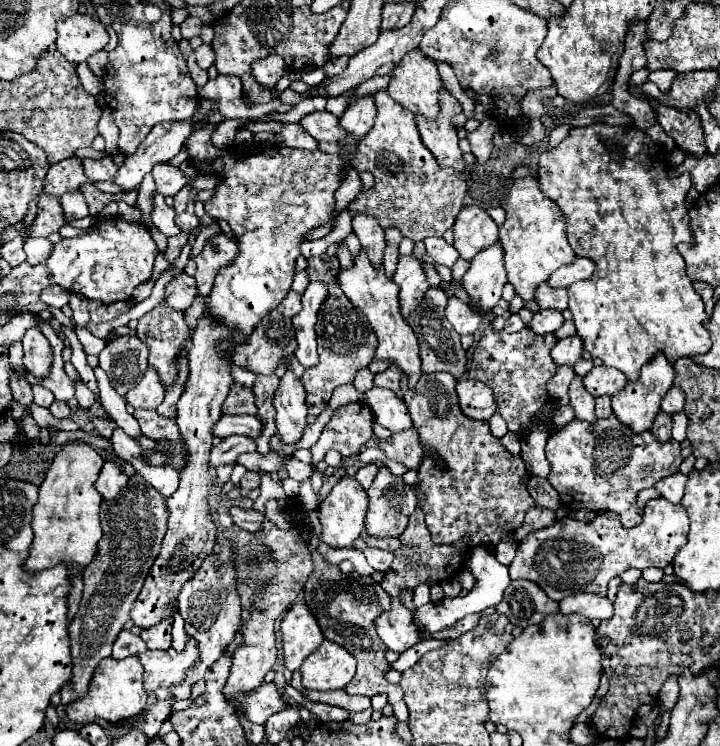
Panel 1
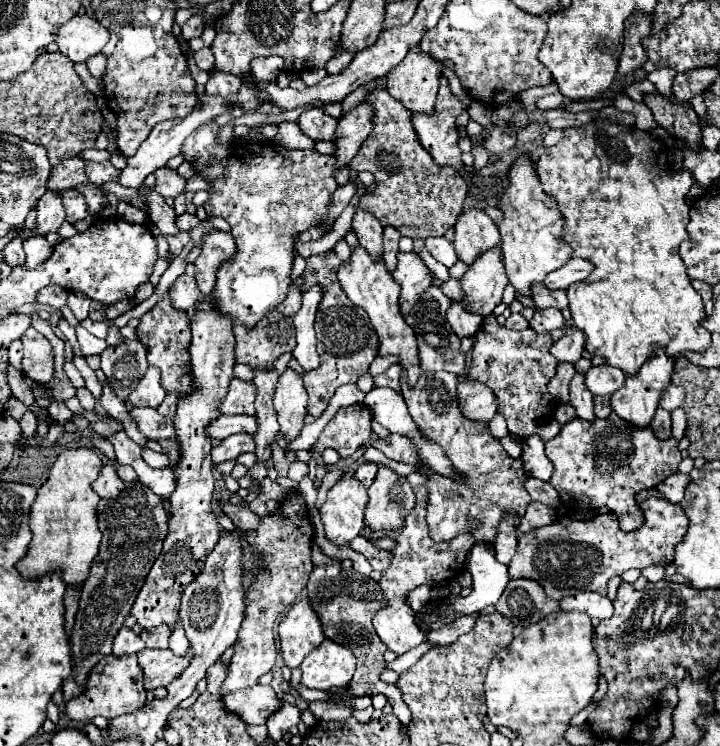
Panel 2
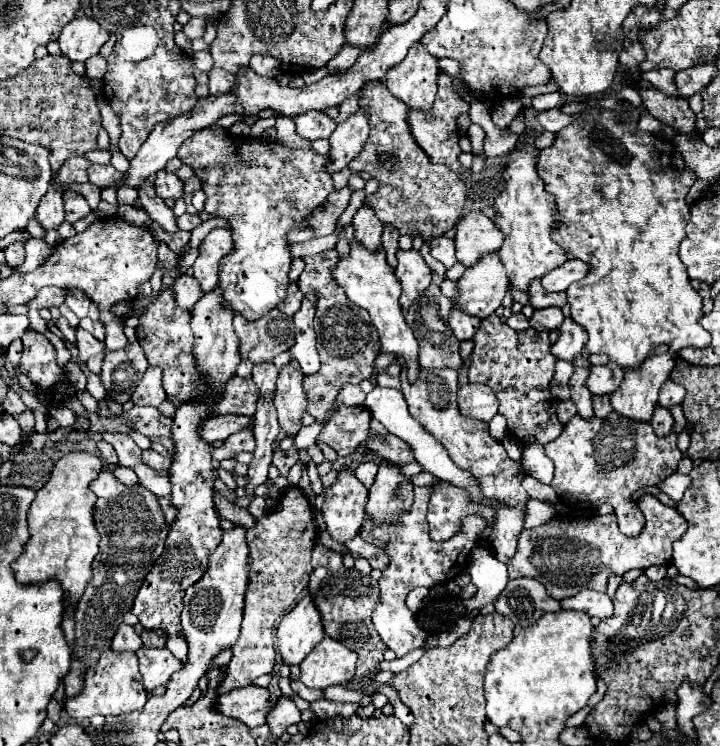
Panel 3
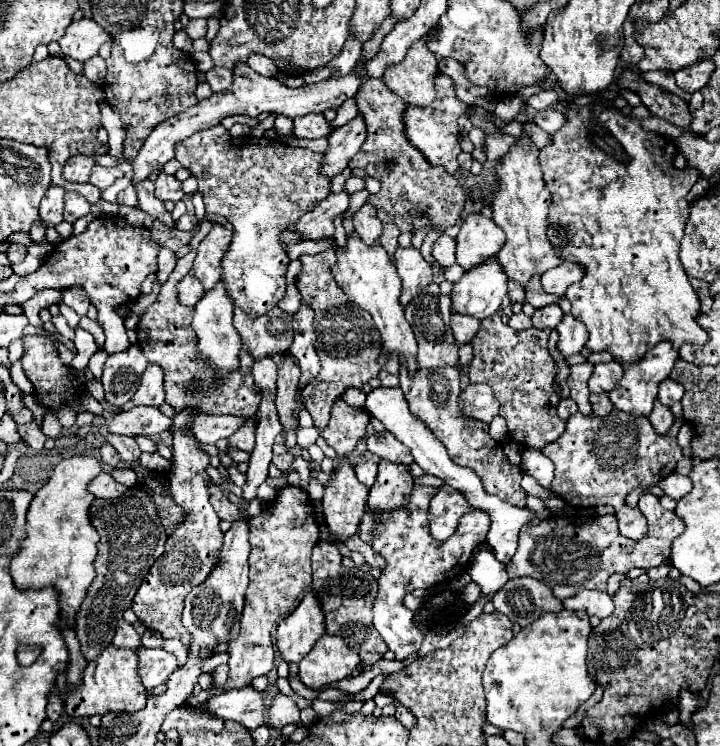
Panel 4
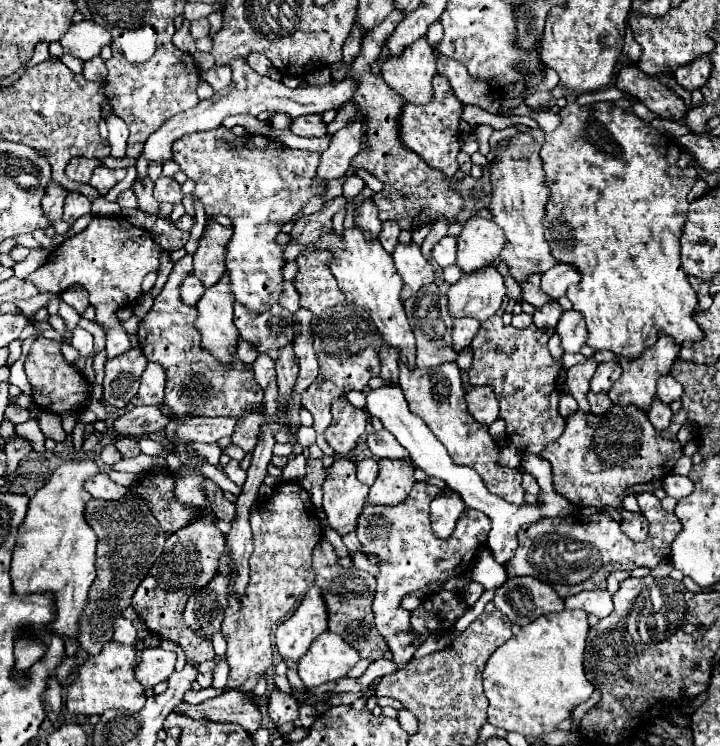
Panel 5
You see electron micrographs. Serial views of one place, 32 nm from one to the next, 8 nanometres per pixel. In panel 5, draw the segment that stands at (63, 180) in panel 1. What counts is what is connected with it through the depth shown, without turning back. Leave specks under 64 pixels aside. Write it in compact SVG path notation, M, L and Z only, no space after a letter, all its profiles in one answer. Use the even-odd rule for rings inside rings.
M80 156L80 158L68 162L66 176L68 176L70 180L76 180L76 182L84 182L84 184L86 184L86 182L90 180L92 170L94 170L96 166L100 166L100 162L98 162L96 158L84 158L84 156Z

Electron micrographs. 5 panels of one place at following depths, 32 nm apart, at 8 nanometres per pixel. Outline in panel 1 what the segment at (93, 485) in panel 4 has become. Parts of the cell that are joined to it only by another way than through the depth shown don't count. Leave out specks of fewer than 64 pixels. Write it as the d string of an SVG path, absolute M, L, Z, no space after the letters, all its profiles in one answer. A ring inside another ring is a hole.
M106 458L100 476L96 480L96 490L108 500L118 496L118 492L128 484L128 476L124 474L122 464L116 458Z

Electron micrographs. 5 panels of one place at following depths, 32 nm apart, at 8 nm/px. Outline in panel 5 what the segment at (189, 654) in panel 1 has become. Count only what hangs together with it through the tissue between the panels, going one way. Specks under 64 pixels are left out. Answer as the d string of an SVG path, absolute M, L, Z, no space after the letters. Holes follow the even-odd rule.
M142 648L142 660L136 668L136 678L144 688L154 688L156 684L168 680L174 672L176 656L162 648Z

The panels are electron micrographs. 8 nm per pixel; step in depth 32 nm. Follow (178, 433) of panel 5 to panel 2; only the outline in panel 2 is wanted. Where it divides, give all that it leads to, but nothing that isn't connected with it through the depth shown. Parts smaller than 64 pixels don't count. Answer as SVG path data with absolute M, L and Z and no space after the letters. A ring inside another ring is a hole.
M222 414L216 422L210 424L208 436L224 440L224 438L228 438L232 434L240 434L240 432L254 436L256 430L258 430L258 422L254 416L224 416Z

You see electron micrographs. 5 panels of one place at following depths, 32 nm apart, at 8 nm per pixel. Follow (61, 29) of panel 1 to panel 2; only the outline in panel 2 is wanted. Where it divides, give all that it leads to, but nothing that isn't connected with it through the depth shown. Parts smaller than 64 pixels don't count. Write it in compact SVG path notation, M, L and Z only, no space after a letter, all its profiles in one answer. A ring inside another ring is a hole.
M72 16L58 30L58 50L72 62L86 62L90 56L98 54L110 38L110 32L90 16Z

